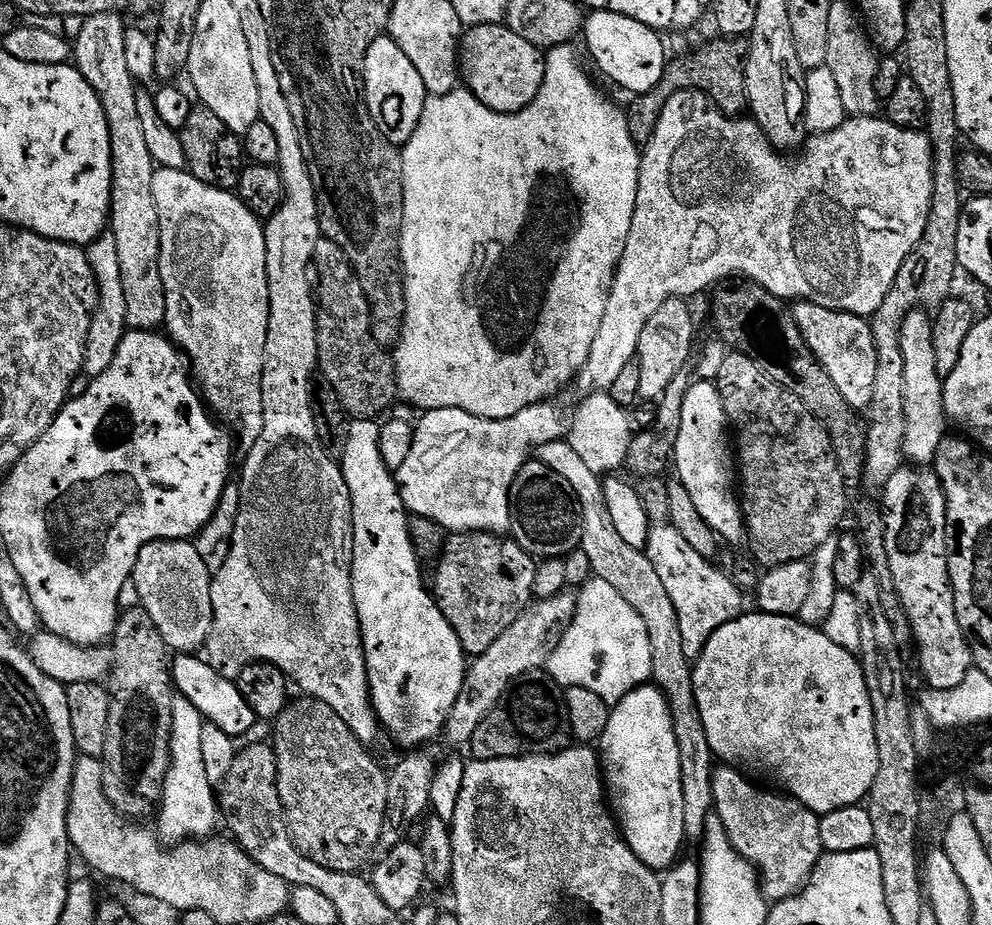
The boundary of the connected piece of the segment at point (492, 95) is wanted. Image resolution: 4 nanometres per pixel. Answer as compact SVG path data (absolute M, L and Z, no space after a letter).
M503 23L474 25L465 31L460 41L460 71L467 91L473 92L490 110L521 112L538 98L546 78L545 53L535 48L526 38L518 38L514 30Z

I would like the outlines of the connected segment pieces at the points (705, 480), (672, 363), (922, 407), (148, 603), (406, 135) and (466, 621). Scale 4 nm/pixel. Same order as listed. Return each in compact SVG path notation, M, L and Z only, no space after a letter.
M697 379L690 386L690 390L686 390L686 402L682 402L682 430L678 430L674 453L674 472L682 486L686 486L698 514L706 518L709 526L716 531L717 537L732 546L740 546L740 543L743 545L746 529L738 495L738 472L734 467L734 444L730 439L730 425L726 410L722 406L722 398L711 380Z
M684 298L667 300L646 322L646 330L642 330L636 360L642 370L640 400L659 401L660 395L674 382L674 374L685 371L689 366L688 359L693 359L692 343L696 340L696 324L692 321L692 312L688 309L689 301Z
M927 311L911 312L903 323L902 362L906 362L906 434L904 455L913 465L928 466L935 461L938 446L950 428L944 415L944 380L938 374L932 345L933 317Z
M151 540L142 546L142 554L138 554L131 580L134 586L138 586L139 607L144 608L150 618L154 618L158 634L162 634L173 653L196 654L207 645L208 636L212 633L212 577L213 573L208 571L206 562L202 562L195 543L186 540Z
M385 34L378 37L366 50L364 63L364 100L370 110L370 118L382 130L382 134L397 146L407 144L418 130L418 122L422 118L424 103L428 100L428 91L418 74L417 68L410 63L410 58L402 51L402 46Z
M457 532L445 539L444 553L434 568L434 599L469 657L475 658L490 650L533 603L537 565L520 544L500 534Z

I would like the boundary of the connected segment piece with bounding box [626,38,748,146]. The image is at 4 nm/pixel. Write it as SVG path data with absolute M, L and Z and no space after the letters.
M736 38L716 39L718 40L710 41L705 48L698 49L693 56L684 56L681 60L674 61L673 64L671 61L665 67L658 86L654 86L648 92L639 93L633 99L636 101L626 108L628 129L637 146L643 146L650 142L650 138L658 126L658 118L662 118L662 110L666 106L666 102L670 102L670 98L674 98L676 92L687 88L707 92L712 103L720 111L733 118L739 117L747 109L748 95L746 94L746 70L744 69L745 45Z

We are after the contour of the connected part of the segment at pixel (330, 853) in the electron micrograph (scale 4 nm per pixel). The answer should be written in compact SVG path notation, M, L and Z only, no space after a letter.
M311 698L301 699L301 704L296 702L289 703L282 715L274 721L274 751L276 753L276 785L278 786L278 794L280 800L284 803L284 817L288 823L288 829L292 835L292 841L296 844L296 851L301 857L304 856L308 860L313 860L320 868L325 868L328 872L356 872L368 860L368 855L373 851L377 851L380 843L380 835L384 833L388 816L388 799L390 793L388 791L389 773L380 769L380 764L371 756L369 749L353 734L350 726L346 726L346 722L342 722L342 718L338 718L338 714L334 710L330 710L330 706L326 706L326 702L314 700Z

